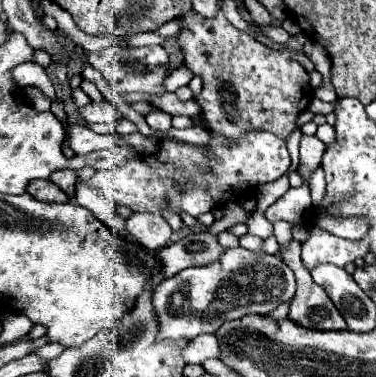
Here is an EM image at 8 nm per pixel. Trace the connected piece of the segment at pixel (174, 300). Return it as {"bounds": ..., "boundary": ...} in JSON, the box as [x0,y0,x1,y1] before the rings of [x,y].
{"bounds":[153,247,295,341],"boundary":[[[243,247],[227,249],[215,265],[183,269],[155,287],[153,307],[159,321],[157,341],[193,341],[201,333],[217,333],[225,321],[245,315],[269,315],[281,303],[291,301],[293,295],[295,277],[277,255],[253,253]]]}

